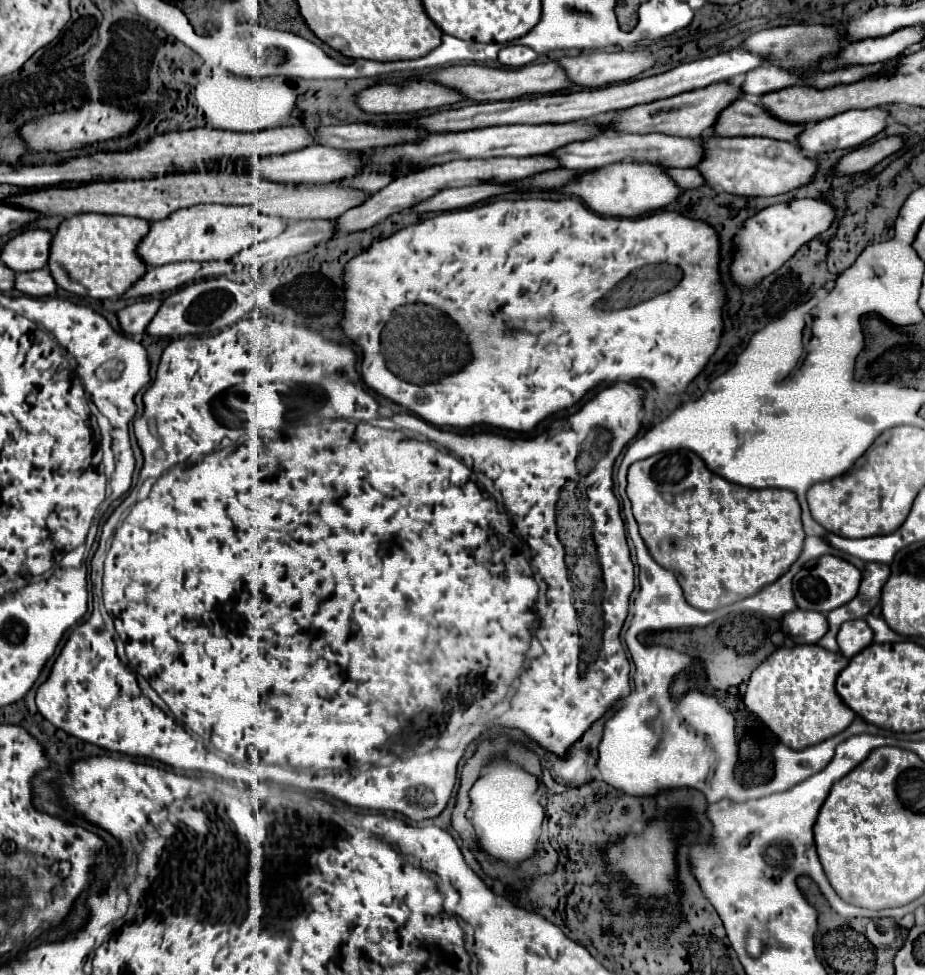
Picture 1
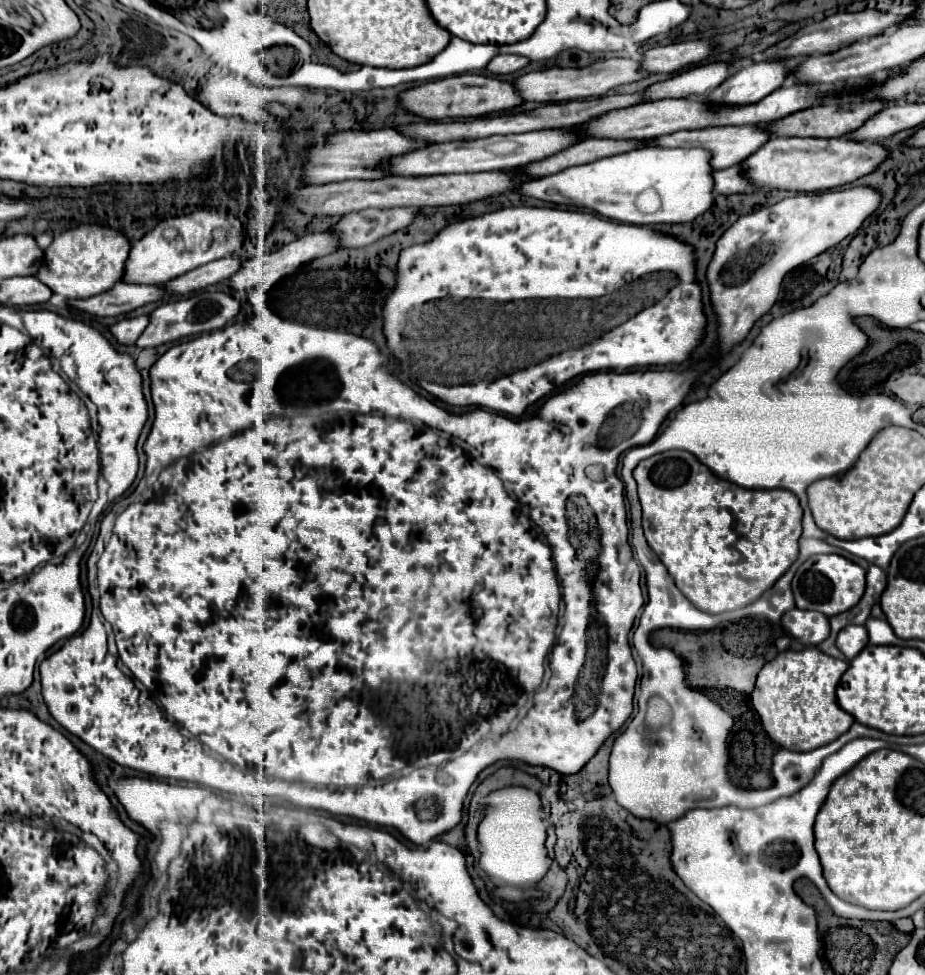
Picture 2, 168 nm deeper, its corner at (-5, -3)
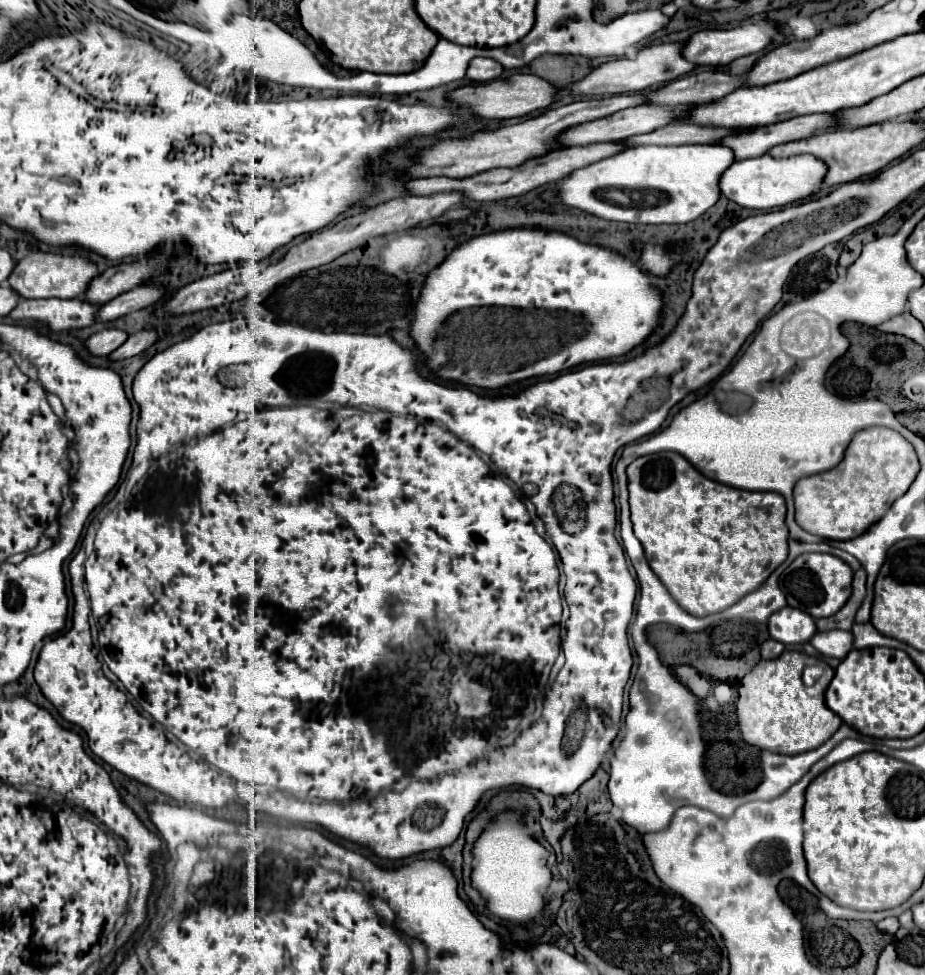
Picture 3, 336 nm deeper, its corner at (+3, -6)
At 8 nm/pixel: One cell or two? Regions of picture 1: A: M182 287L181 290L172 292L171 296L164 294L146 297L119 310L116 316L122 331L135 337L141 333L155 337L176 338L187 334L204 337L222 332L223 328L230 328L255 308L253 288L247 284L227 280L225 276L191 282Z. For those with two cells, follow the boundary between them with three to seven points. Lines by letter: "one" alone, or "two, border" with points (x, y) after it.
A: two, border (163, 296), (159, 309), (145, 328), (146, 332)

